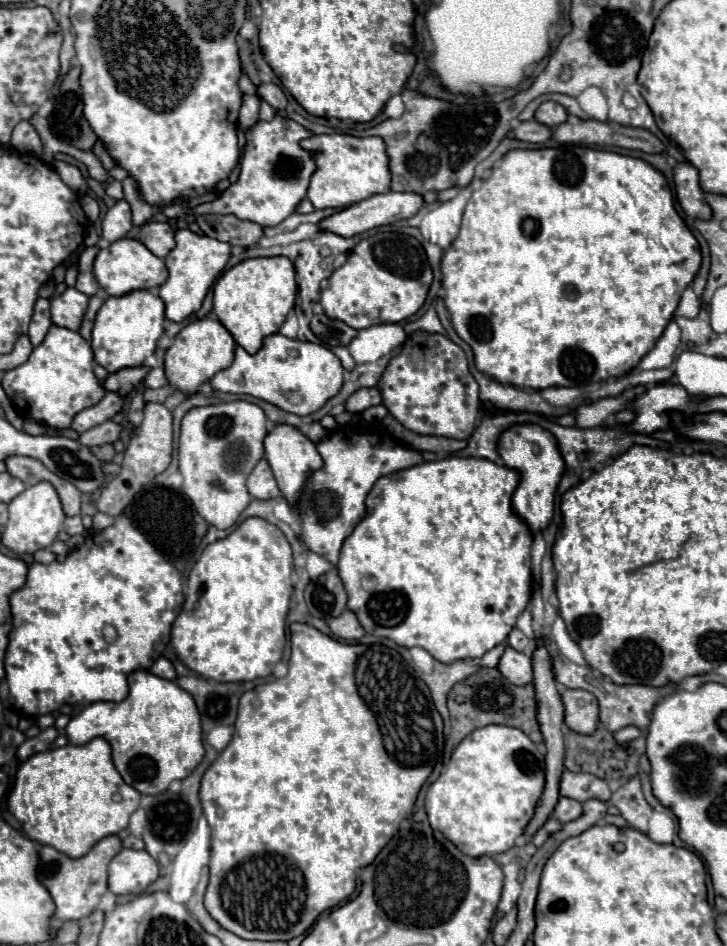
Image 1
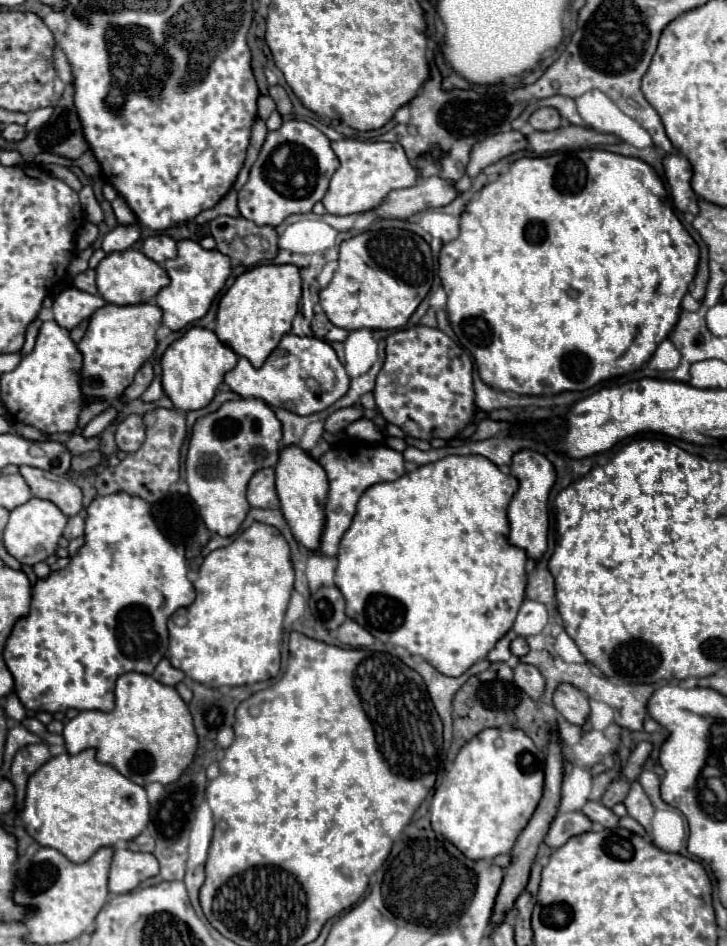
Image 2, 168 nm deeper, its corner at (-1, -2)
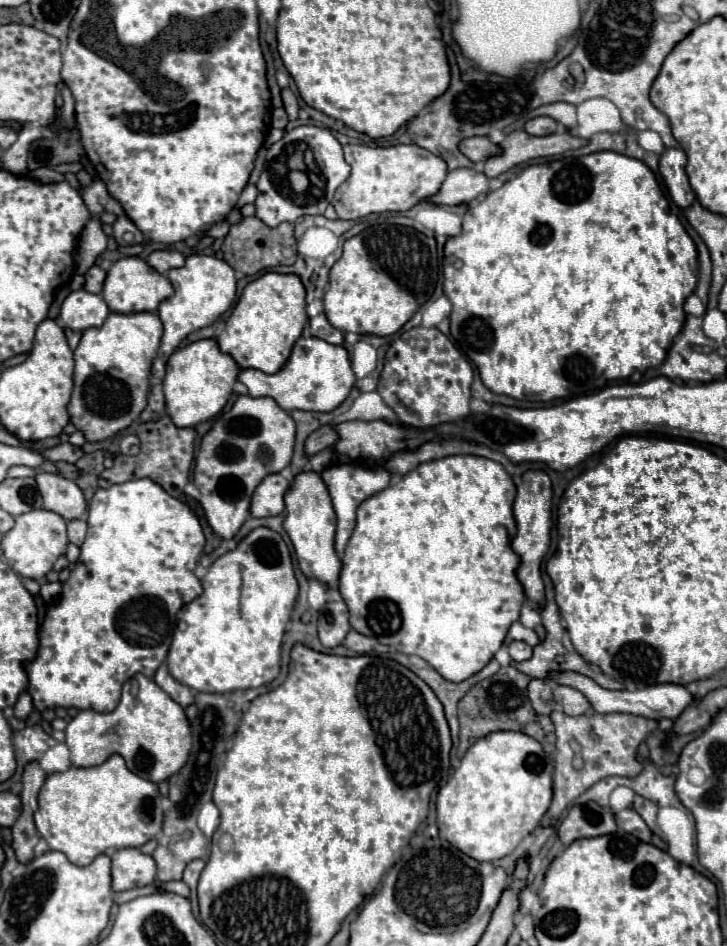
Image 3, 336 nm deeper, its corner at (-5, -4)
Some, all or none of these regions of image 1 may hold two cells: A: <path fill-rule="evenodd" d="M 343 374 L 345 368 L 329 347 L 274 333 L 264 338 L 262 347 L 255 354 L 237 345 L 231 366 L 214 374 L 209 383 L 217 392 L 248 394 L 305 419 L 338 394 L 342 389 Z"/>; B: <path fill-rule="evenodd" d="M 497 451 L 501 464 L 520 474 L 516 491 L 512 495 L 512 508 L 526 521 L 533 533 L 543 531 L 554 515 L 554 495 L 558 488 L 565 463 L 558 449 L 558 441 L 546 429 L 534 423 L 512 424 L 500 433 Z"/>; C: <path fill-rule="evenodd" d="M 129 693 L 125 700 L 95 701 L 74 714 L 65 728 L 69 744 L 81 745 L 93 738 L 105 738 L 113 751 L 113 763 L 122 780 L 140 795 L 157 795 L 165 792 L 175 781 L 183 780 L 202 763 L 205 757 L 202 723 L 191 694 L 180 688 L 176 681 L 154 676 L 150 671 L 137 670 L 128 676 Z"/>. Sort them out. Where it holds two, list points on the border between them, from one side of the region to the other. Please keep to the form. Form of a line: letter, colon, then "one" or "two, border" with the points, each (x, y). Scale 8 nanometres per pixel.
A: one
B: one
C: one

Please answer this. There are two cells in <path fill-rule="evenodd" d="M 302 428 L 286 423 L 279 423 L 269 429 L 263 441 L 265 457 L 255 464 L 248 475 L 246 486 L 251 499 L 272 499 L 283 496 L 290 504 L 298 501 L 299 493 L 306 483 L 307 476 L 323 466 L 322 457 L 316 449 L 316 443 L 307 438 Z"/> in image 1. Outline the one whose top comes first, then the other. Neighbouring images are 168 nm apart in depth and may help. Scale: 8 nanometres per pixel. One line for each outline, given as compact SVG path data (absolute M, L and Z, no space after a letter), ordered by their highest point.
M279 423L269 429L263 441L265 459L270 464L270 469L276 477L278 487L283 498L290 505L298 501L299 493L306 483L307 476L323 466L322 457L316 449L316 443L307 438L306 432L300 432L302 428L286 423Z
M265 457L255 464L255 468L248 475L246 486L251 499L272 499L283 496Z

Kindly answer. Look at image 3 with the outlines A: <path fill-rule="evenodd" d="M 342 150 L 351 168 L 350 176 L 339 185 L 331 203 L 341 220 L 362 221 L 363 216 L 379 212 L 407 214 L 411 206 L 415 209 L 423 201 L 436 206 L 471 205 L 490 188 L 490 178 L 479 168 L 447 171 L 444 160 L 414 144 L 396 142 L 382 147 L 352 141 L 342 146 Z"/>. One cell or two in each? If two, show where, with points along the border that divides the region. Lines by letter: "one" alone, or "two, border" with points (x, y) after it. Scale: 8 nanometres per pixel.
A: two, border (448, 171), (438, 190), (424, 200)

